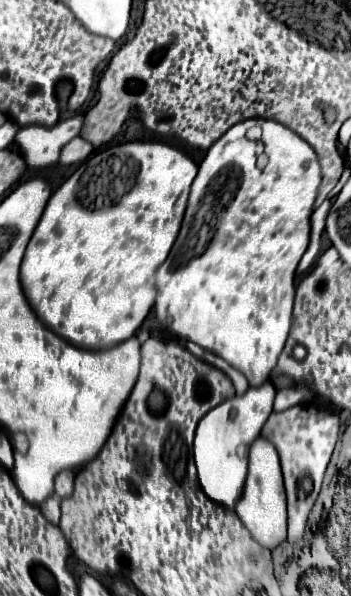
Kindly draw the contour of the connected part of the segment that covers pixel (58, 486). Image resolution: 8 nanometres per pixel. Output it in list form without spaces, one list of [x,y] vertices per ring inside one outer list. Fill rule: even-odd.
[[[72,470],[60,472],[56,476],[56,480],[54,480],[54,494],[52,494],[52,498],[62,500],[62,498],[70,496],[72,490],[74,490],[74,472]]]

